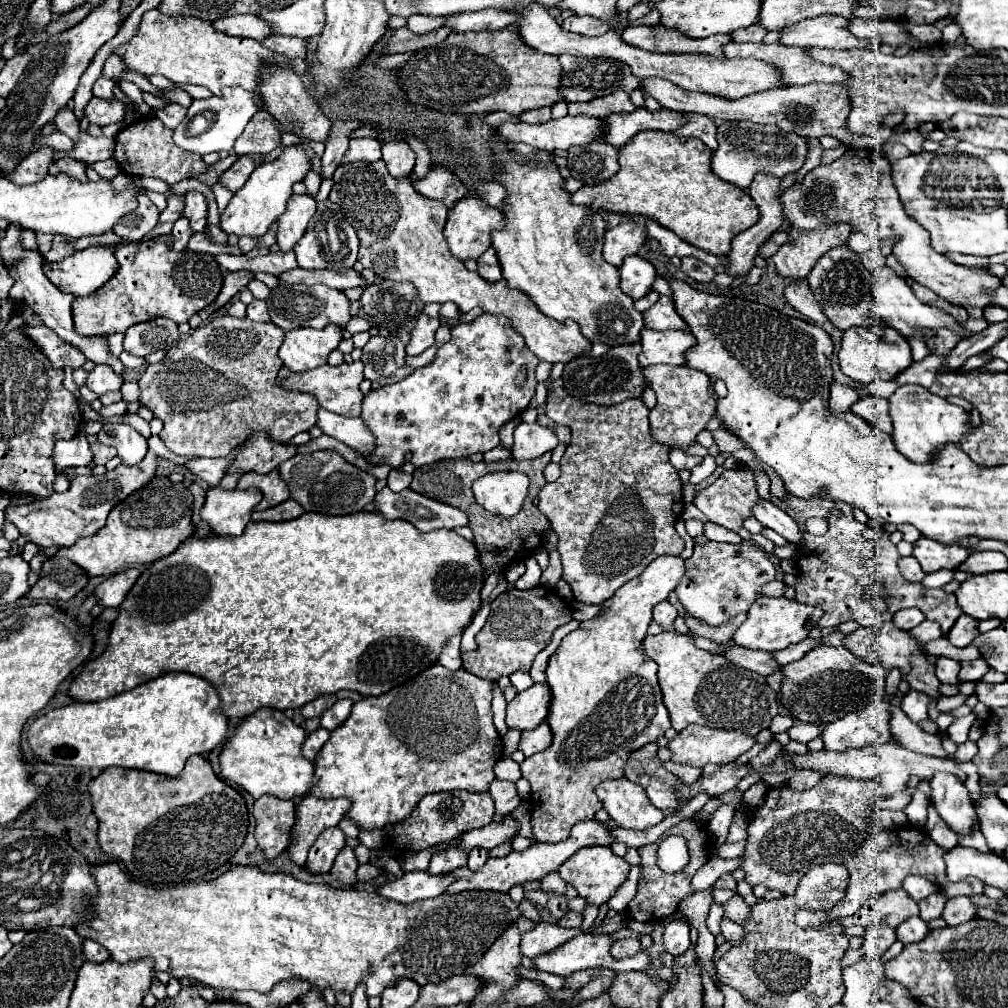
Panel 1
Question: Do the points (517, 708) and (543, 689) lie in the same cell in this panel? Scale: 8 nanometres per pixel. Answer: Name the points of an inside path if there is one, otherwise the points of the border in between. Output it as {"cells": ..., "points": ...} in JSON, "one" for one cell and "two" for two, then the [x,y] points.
{"cells":"one","points":[[531,703]]}

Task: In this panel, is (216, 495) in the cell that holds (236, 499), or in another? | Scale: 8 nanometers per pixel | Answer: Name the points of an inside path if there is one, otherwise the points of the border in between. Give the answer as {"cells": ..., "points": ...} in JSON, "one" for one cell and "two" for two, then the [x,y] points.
{"cells":"one","points":[[226,499]]}

